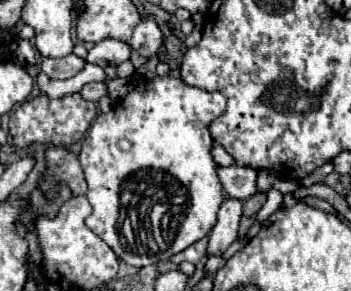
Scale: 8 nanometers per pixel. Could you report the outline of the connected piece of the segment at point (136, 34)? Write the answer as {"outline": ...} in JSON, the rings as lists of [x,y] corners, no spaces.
{"outline":[[[143,18],[143,22],[133,30],[133,38],[131,38],[131,48],[137,50],[141,56],[151,58],[157,54],[157,50],[163,44],[163,34],[159,30],[159,26],[151,20],[151,18]]]}

